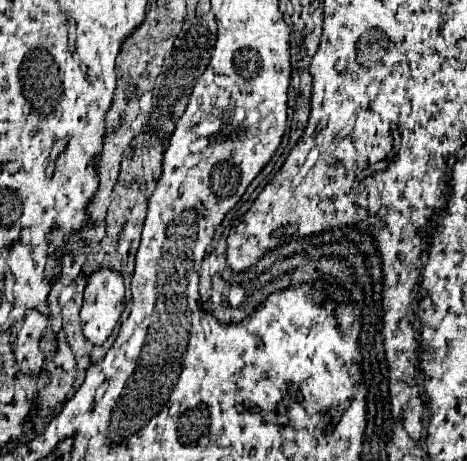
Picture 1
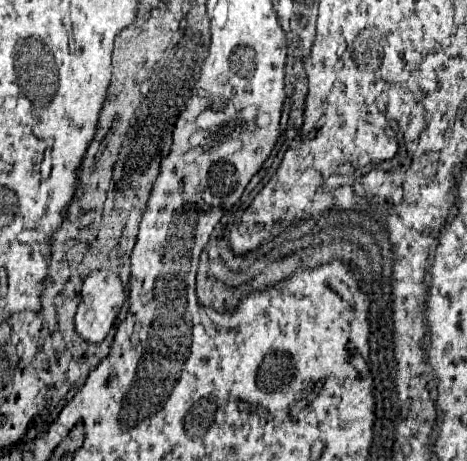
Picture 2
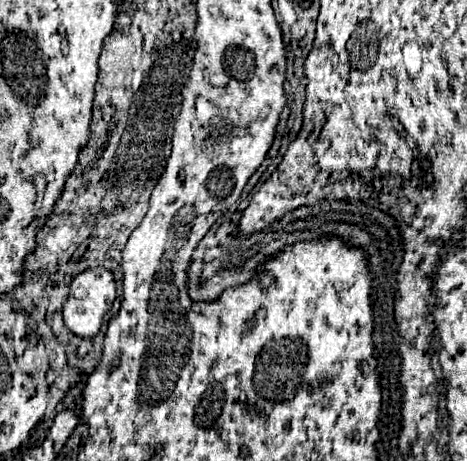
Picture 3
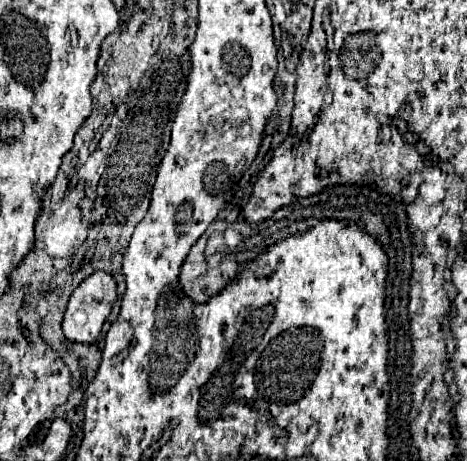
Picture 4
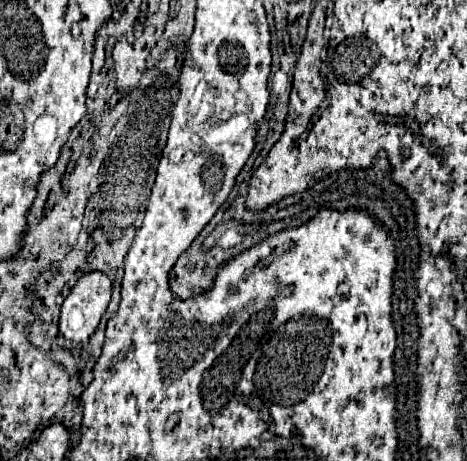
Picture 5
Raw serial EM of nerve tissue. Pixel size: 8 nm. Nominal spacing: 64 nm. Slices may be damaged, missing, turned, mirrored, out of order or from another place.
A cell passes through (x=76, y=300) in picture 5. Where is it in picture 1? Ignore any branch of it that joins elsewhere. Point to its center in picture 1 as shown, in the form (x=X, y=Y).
(x=103, y=305)

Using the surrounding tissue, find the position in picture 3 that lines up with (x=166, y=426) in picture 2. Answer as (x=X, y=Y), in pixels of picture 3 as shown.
(x=170, y=422)

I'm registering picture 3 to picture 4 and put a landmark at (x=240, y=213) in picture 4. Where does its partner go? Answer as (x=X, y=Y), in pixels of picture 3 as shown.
(x=239, y=214)

